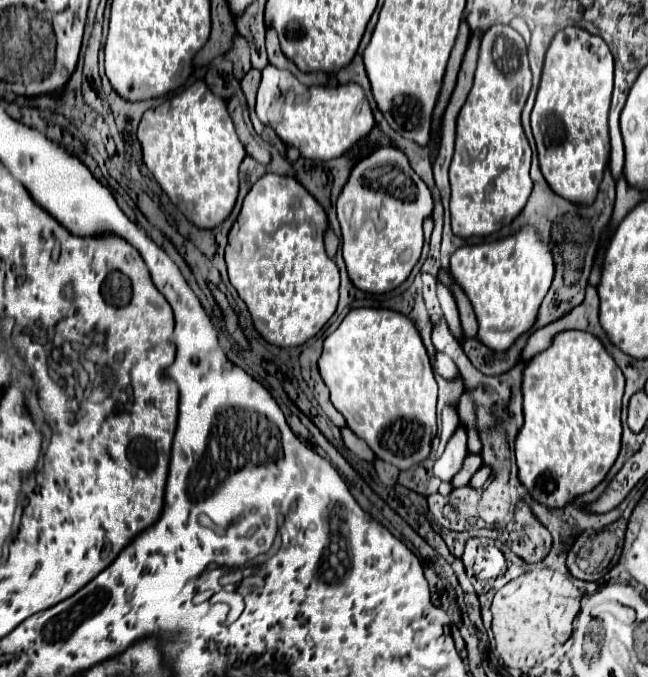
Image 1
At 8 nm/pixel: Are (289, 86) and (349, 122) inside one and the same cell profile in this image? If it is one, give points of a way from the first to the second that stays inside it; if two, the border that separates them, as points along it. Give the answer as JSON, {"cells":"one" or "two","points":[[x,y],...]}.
{"cells":"one","points":[[311,103],[327,100]]}

